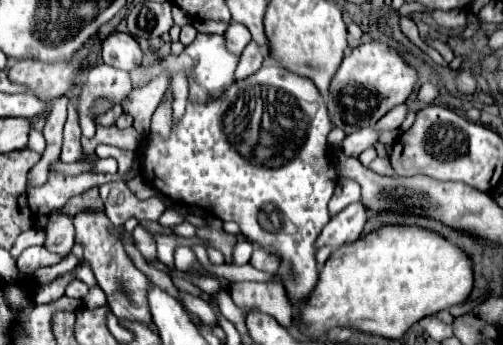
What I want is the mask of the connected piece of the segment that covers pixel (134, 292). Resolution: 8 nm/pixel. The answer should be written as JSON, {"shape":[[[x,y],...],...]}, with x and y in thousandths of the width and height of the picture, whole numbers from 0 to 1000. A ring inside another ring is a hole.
{"shape":[[[163,614],[147,632],[147,655],[151,655],[151,701],[167,713],[167,754],[179,765],[195,812],[195,829],[207,841],[219,899],[235,922],[274,922],[274,928],[294,933],[306,951],[306,939],[298,933],[298,910],[290,899],[290,800],[262,765],[243,701],[231,696],[215,672],[223,649],[211,632],[211,620],[207,614]]]}

